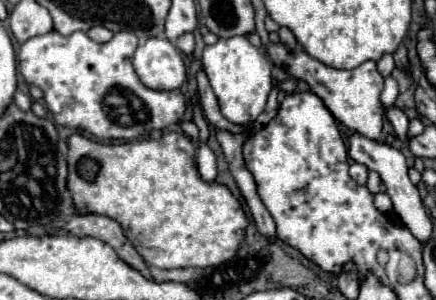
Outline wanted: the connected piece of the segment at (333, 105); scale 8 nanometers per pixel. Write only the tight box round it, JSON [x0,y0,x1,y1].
[267,43,383,139]

